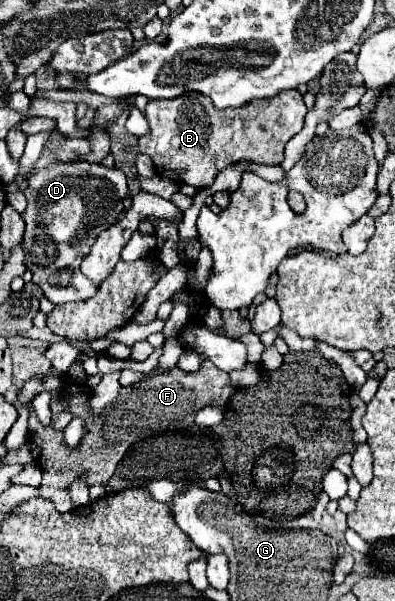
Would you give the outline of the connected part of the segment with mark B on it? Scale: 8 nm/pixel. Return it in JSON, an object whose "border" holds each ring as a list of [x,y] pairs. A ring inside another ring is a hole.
{"border":[[[297,89],[291,93],[279,93],[279,97],[273,97],[273,101],[251,101],[251,105],[225,111],[213,109],[211,101],[207,101],[201,93],[185,93],[175,101],[149,101],[145,117],[151,125],[151,133],[139,137],[139,151],[151,157],[161,177],[193,187],[209,187],[213,185],[217,173],[229,163],[251,161],[259,165],[279,165],[279,161],[283,161],[287,141],[303,129],[305,113],[307,107],[303,103],[303,95]]]}

